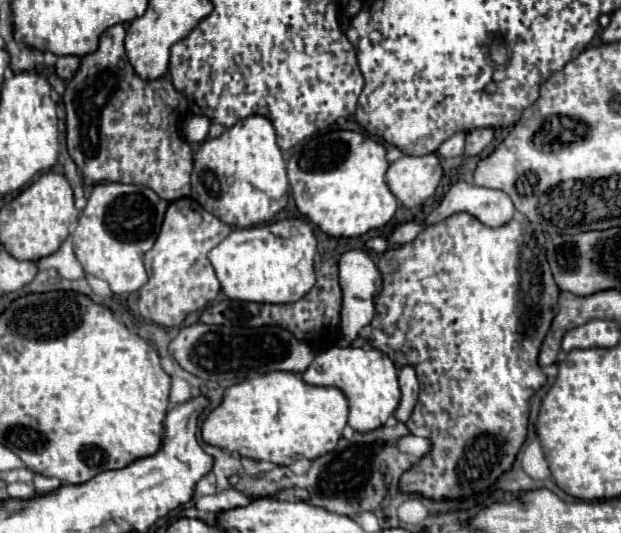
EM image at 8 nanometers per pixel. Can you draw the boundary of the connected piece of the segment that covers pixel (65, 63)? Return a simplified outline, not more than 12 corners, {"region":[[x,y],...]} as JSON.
{"region":[[59,57],[55,73],[63,81],[73,79],[79,57]]}

